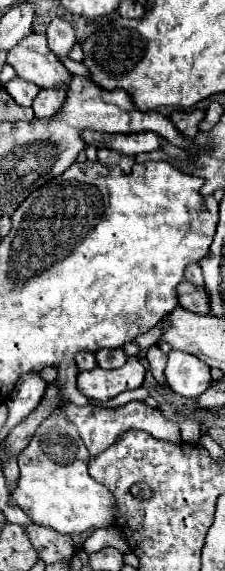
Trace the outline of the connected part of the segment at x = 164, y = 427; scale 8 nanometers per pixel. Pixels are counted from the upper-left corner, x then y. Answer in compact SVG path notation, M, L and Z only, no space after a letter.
M133 400L133 402L119 406L119 408L97 408L93 404L87 404L87 406L65 404L63 412L65 412L67 420L77 428L77 432L79 432L81 440L85 442L91 458L95 458L97 454L101 454L103 450L113 446L121 438L121 434L125 434L131 428L143 430L143 432L147 432L147 434L151 434L153 438L159 438L159 440L169 440L169 442L181 440L177 424L171 424L171 420L167 420L157 408L151 408L151 406L147 406L139 400Z

